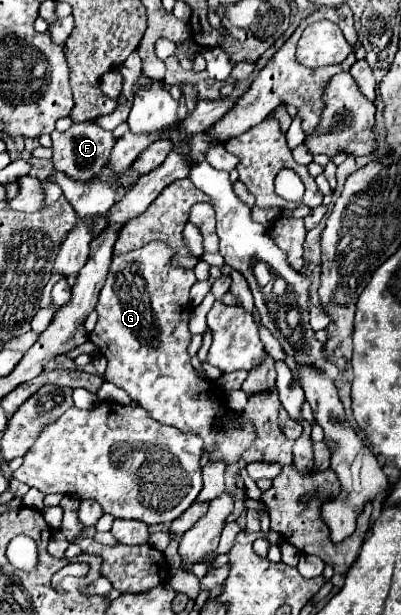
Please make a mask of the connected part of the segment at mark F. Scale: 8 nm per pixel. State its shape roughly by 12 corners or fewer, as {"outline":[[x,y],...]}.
{"outline":[[95,123],[53,131],[57,171],[89,183],[113,149]]}

